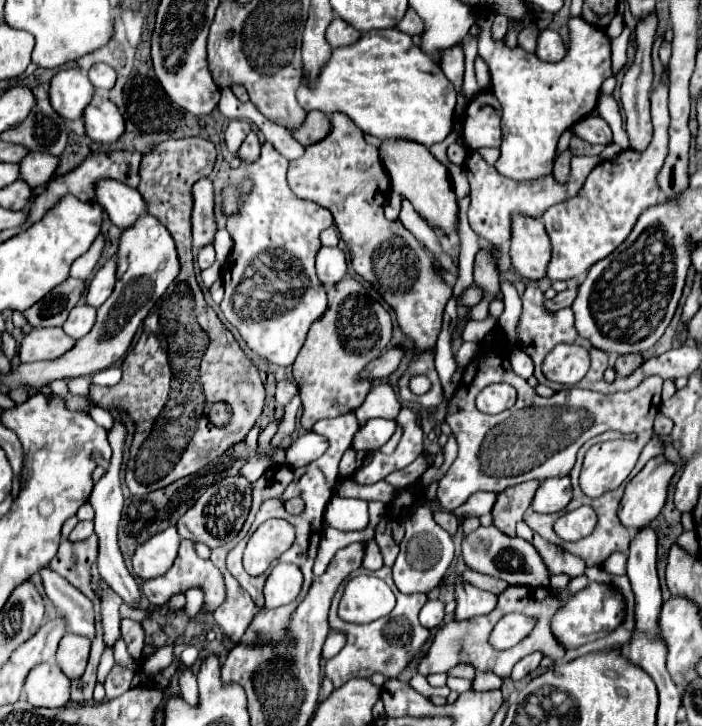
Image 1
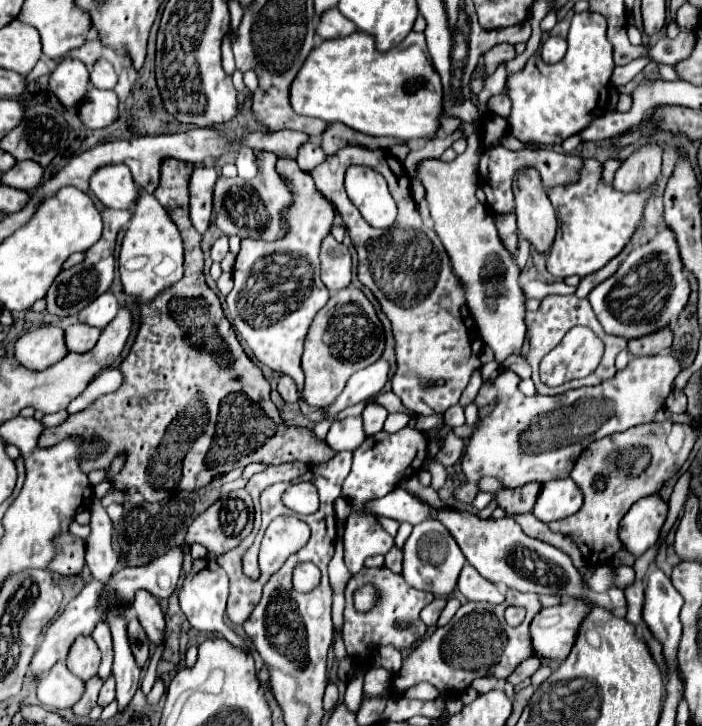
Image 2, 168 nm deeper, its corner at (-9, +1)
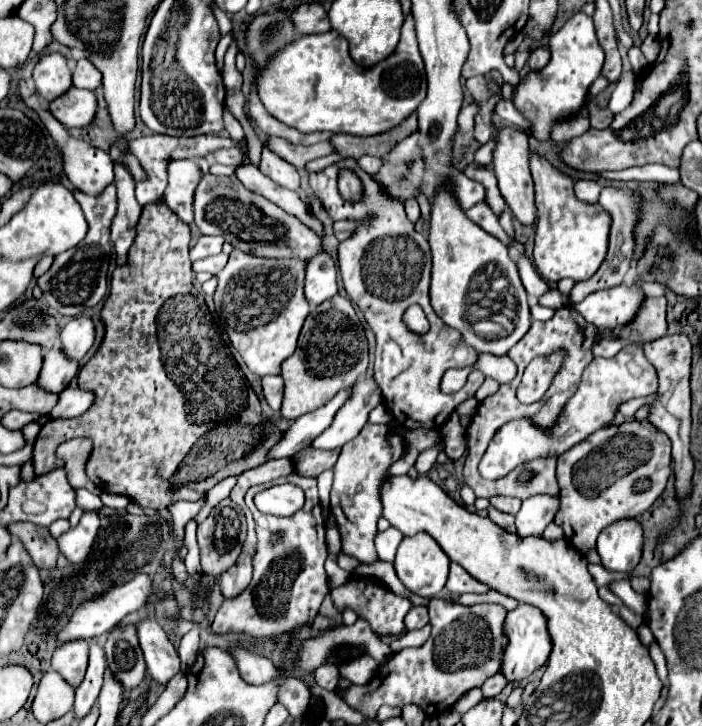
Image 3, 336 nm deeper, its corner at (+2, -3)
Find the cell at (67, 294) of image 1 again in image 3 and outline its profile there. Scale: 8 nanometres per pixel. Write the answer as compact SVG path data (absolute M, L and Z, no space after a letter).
M109 184L101 194L91 196L81 190L73 192L77 202L83 208L83 214L87 216L89 232L87 236L71 250L59 254L53 260L53 266L37 278L37 284L43 290L43 296L51 308L55 308L63 316L79 316L85 310L93 308L103 300L107 292L107 268L109 268L109 258L111 258L111 240L109 240L109 228L111 220L117 212L117 196L115 196L115 186Z

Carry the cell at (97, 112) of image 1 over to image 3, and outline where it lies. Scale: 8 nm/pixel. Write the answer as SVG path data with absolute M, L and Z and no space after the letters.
M71 86L63 96L51 102L49 110L63 126L81 128L91 124L97 110L97 100L91 90L79 90Z

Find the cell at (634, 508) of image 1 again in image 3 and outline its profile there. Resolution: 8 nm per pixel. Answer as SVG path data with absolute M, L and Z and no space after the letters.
M635 520L611 524L597 538L597 554L603 568L613 572L633 572L641 560L643 528Z

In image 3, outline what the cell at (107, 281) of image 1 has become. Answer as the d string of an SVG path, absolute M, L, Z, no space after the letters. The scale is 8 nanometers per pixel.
M77 316L61 330L61 352L71 360L81 360L87 350L93 346L95 338L95 326L91 318Z

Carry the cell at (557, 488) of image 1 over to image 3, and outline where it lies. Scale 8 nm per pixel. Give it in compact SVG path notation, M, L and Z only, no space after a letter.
M531 496L523 500L521 510L515 516L517 536L541 536L545 526L555 518L555 512L559 508L559 498L549 500L549 496Z

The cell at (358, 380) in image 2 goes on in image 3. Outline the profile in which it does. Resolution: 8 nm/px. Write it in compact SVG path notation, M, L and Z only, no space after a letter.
M349 390L347 392L339 392L329 404L317 408L315 412L309 412L309 414L297 418L291 424L291 428L287 432L283 432L279 442L269 450L267 460L293 458L297 452L307 448L317 434L321 434L325 428L329 428L329 424L333 422L333 416L337 414L337 410L341 408L341 404L347 398L349 398Z

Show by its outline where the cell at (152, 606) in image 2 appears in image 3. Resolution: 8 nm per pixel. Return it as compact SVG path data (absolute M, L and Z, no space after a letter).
M143 618L137 624L137 634L147 660L149 676L165 686L179 672L179 656L175 646L169 642L163 628L151 618Z

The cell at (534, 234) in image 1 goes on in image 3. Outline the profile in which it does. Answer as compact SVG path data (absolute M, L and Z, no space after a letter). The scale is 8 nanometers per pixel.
M499 128L495 130L495 148L493 148L493 172L499 180L499 190L521 224L533 224L535 220L535 188L529 172L529 136L517 128Z

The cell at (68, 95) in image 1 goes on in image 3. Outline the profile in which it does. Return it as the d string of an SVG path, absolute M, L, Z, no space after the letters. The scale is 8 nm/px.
M57 52L41 54L33 68L33 80L39 96L47 102L65 94L71 86L71 70L67 66L67 58Z

